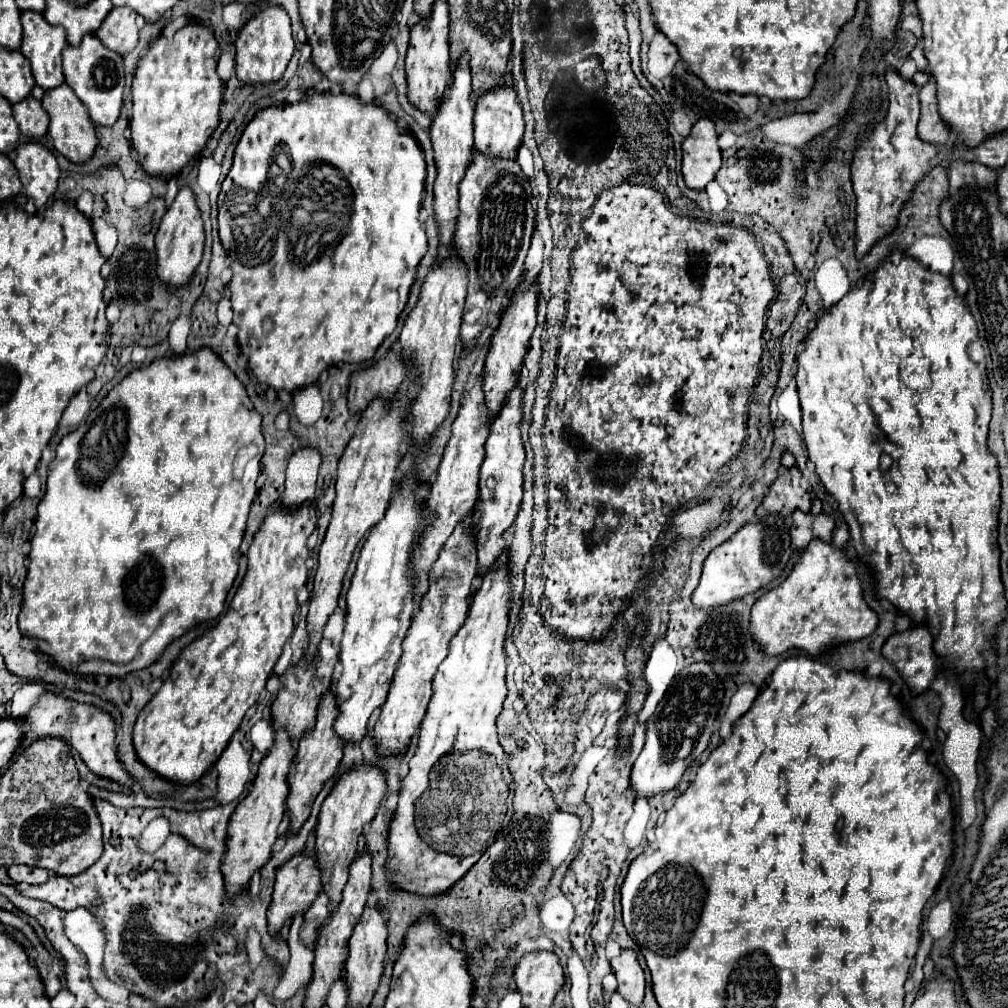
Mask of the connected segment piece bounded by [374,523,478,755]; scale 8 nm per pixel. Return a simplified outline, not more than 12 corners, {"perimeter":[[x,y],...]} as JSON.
{"perimeter":[[474,523],[456,525],[402,641],[374,737],[398,753],[420,729],[448,637],[478,575]]}

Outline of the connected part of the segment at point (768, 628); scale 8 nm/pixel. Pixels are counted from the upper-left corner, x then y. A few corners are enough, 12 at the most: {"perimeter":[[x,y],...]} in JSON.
{"perimeter":[[814,539],[754,603],[768,655],[870,635],[846,551]]}

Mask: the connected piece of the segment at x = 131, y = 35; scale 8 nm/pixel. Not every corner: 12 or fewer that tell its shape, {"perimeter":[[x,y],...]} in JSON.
{"perimeter":[[114,7],[96,31],[124,55],[138,43],[136,11]]}

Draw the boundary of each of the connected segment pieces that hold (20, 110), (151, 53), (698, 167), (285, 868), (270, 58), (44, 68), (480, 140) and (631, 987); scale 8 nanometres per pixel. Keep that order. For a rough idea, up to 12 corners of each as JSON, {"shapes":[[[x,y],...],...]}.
{"shapes":[[[26,97],[12,105],[26,137],[48,131],[48,113],[40,101]],[[214,33],[158,37],[132,81],[132,145],[174,177],[220,121]],[[708,117],[682,143],[682,175],[704,189],[722,165]],[[314,851],[276,869],[268,929],[304,913],[320,891]],[[270,5],[236,39],[236,77],[270,83],[294,53],[288,13]],[[24,11],[20,51],[44,89],[64,83],[64,29]],[[514,85],[476,99],[474,147],[516,157],[524,111]],[[632,949],[612,959],[618,993],[642,1005],[646,975]]]}

